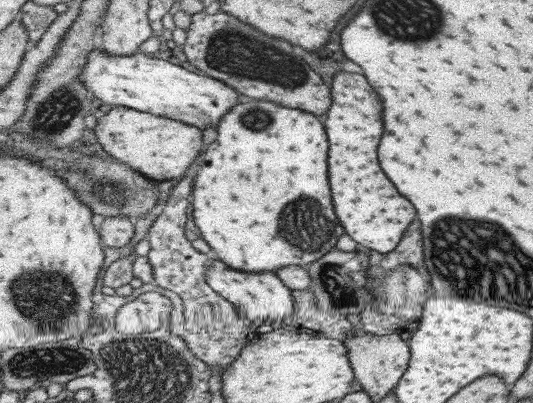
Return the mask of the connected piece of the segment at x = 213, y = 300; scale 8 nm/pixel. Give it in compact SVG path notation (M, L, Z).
M192 174L184 175L174 189L170 189L168 205L149 231L148 253L154 267L155 284L176 293L184 307L184 327L180 329L184 342L208 366L226 372L240 357L244 347L255 337L256 327L250 320L238 315L232 302L227 301L210 284L206 271L214 263L213 253L200 253L186 237L188 197L192 195Z

